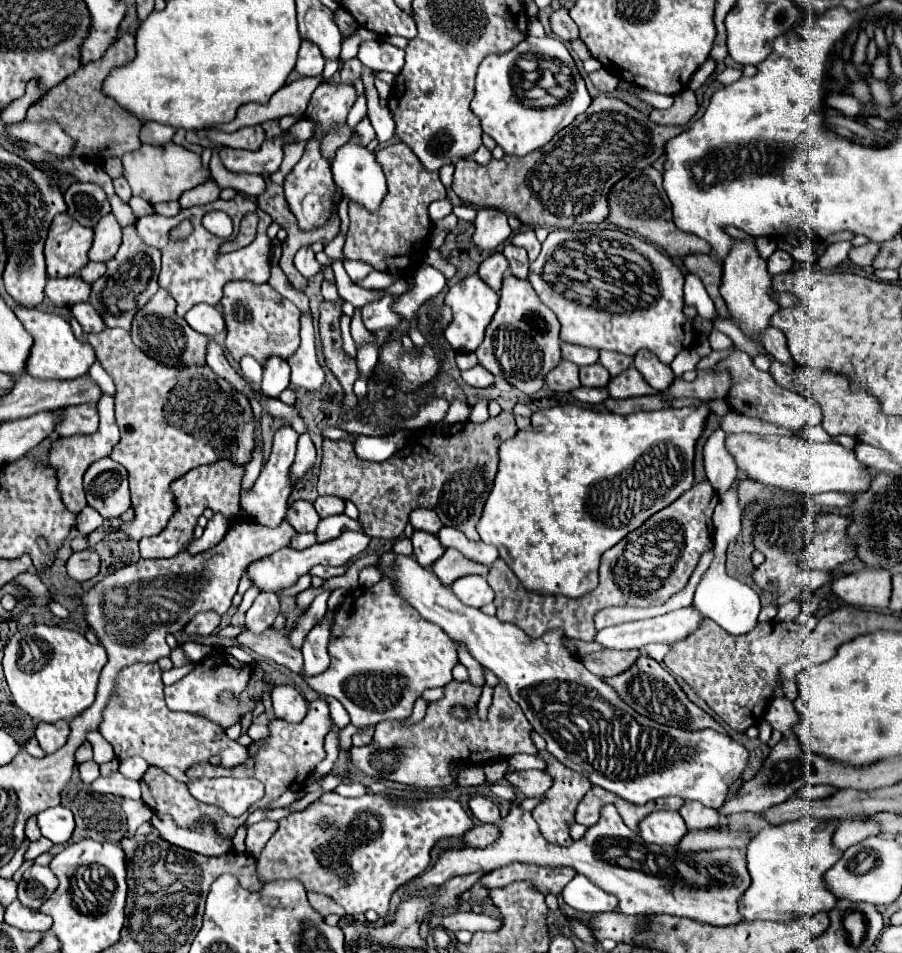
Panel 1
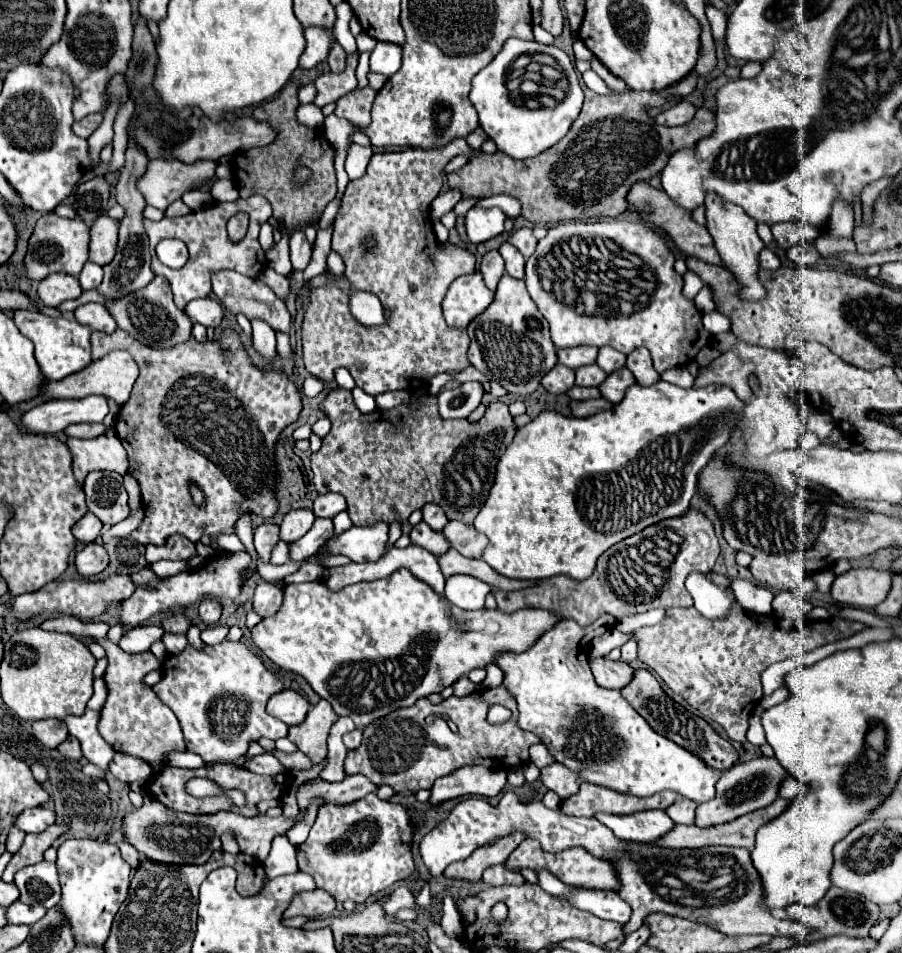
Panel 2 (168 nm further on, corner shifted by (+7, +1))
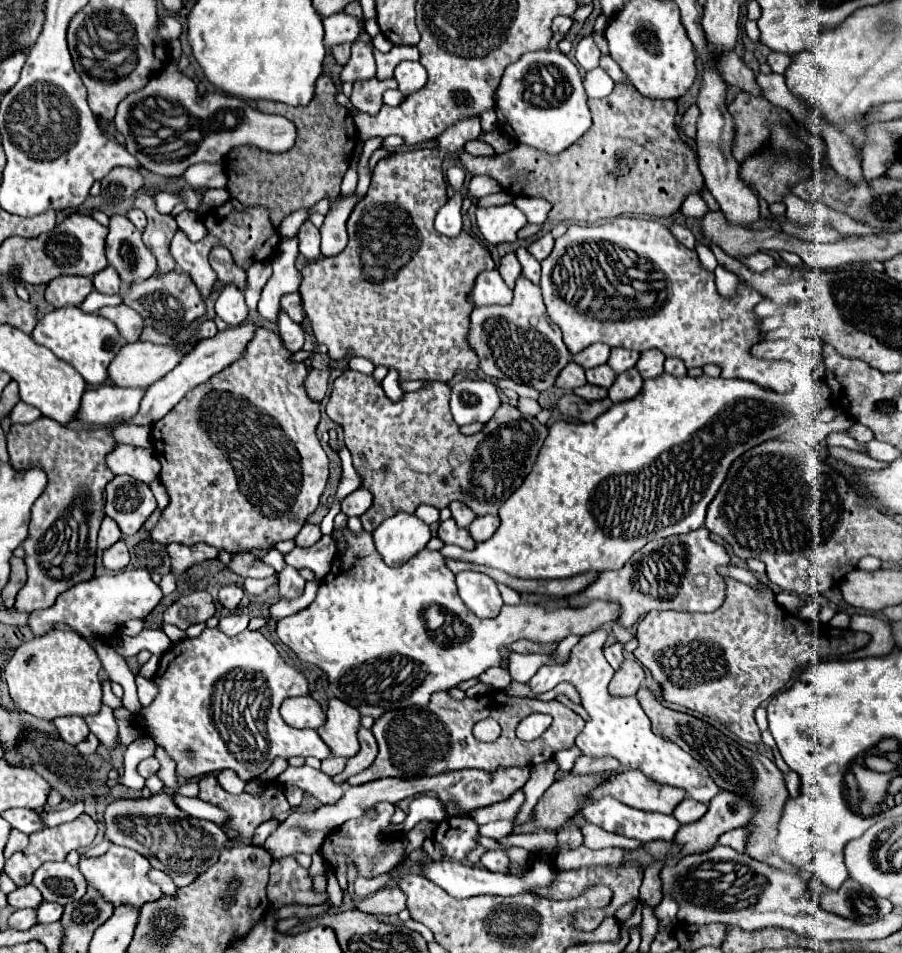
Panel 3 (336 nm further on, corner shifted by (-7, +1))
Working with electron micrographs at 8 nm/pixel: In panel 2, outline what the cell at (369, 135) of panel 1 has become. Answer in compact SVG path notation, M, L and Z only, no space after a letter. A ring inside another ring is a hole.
M334 113L328 115L325 118L324 124L324 135L328 137L328 141L332 141L332 147L336 149L336 175L338 175L338 197L342 195L342 191L346 189L348 185L348 175L344 171L344 159L346 159L346 151L350 147L350 137L354 133L354 127L340 117L336 117Z

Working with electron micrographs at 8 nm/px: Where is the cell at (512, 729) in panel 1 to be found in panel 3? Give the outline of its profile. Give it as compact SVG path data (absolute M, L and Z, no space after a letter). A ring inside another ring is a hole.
M446 691L434 693L426 707L406 707L384 713L372 727L372 733L378 741L378 757L374 763L350 777L350 785L362 785L380 777L430 777L444 771L458 769L482 769L496 771L498 767L536 767L548 761L556 751L570 749L574 745L574 737L584 727L584 719L574 713L570 707L560 701L540 701L530 697L512 697L506 691L488 691L478 699L462 699L454 701ZM530 713L550 713L554 715L554 723L550 729L538 737L536 741L522 741L516 737L516 725ZM492 717L500 723L502 733L494 743L478 743L472 735L472 727L476 721Z

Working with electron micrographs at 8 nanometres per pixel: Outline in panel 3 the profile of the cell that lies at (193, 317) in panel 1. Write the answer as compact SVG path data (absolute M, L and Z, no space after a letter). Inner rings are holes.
M226 285L224 291L220 293L220 297L216 299L216 315L232 327L240 325L248 315L248 307L244 303L244 293L240 289L236 289L234 285Z

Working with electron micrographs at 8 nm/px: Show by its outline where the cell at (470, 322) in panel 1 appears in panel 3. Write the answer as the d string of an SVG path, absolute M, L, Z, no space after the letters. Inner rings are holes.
M496 269L484 271L474 281L474 287L468 293L468 301L474 307L488 307L488 305L508 305L512 301L512 291L502 281Z

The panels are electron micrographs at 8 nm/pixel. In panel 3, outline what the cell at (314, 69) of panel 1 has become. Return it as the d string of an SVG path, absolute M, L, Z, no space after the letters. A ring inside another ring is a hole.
M336 13L324 19L324 45L326 53L330 53L336 45L342 43L354 43L362 31L360 21L346 13Z

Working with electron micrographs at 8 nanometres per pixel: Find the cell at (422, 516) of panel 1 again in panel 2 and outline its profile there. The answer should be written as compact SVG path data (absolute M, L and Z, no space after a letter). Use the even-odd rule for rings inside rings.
M434 503L424 505L424 507L422 507L422 513L424 513L424 521L426 521L432 529L436 529L436 531L442 531L444 525L448 523L446 513L444 513L438 505L434 505Z

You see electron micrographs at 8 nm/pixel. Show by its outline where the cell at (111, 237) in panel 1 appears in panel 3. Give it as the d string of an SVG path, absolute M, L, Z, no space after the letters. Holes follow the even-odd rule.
M124 215L110 217L106 257L126 285L138 279L148 279L156 273L154 255L142 243L140 231Z

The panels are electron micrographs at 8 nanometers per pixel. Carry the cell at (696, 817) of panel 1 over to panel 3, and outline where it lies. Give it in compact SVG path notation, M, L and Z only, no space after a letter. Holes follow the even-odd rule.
M684 799L678 809L674 809L674 817L678 817L680 823L688 825L688 823L694 823L698 821L700 817L704 817L704 813L708 811L708 805L706 803L698 803L694 799Z

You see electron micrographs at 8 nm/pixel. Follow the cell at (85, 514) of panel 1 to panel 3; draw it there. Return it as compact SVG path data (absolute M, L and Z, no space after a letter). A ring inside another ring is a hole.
M104 517L102 527L100 527L100 533L98 533L98 547L100 549L108 549L120 537L122 537L122 533L118 533L118 525L114 525L114 521L110 521L110 517Z

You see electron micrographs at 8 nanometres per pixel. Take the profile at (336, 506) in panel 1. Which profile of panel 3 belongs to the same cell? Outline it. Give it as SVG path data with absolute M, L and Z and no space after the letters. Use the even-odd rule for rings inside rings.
M356 489L354 493L342 499L340 511L346 517L360 517L364 511L370 509L370 505L372 505L372 493L366 489Z

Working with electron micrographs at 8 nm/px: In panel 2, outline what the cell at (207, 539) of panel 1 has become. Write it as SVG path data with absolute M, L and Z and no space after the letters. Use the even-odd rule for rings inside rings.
M158 561L158 563L152 563L152 565L148 565L150 567L150 571L154 573L154 575L158 575L158 577L166 577L166 575L174 575L174 573L178 573L180 571L180 567L186 567L186 563L188 561Z

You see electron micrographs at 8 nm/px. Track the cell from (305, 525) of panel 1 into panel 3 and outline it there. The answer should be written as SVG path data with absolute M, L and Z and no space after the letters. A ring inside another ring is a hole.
M306 523L306 525L302 527L302 531L296 535L294 541L296 541L298 547L310 547L310 545L314 545L320 537L322 537L322 533L320 533L320 525Z

